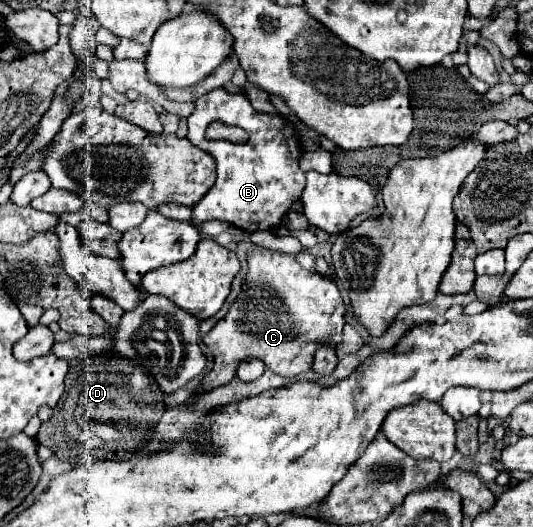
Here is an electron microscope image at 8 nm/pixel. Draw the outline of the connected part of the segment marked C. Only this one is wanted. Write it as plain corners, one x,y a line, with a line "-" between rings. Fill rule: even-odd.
258,247
252,249
242,293
204,337
204,343
214,355
214,367
204,375
198,391
228,383
236,373
236,363
244,357
262,359
268,369
282,377
308,371
320,343
338,345
342,341
344,313
346,307
334,281
316,271
300,269
300,263
292,255

